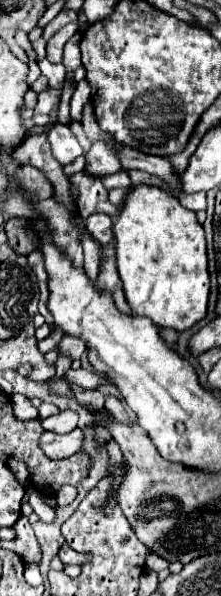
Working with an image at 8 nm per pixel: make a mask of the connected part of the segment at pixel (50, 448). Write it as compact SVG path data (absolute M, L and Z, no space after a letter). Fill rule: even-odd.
M73 429L71 433L65 433L65 435L43 433L43 437L39 439L39 445L49 459L65 459L65 457L73 455L75 451L79 451L81 443L83 443L81 429Z

